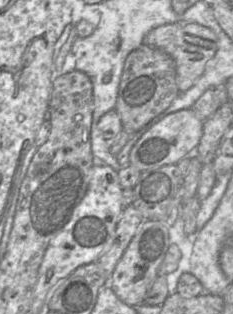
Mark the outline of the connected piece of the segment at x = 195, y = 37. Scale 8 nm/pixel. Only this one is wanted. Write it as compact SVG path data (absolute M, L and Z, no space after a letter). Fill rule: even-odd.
M177 22L164 24L149 31L143 43L158 48L169 54L176 65L176 80L181 92L187 91L203 74L207 62L217 50L217 37L215 33L202 25L192 22Z

